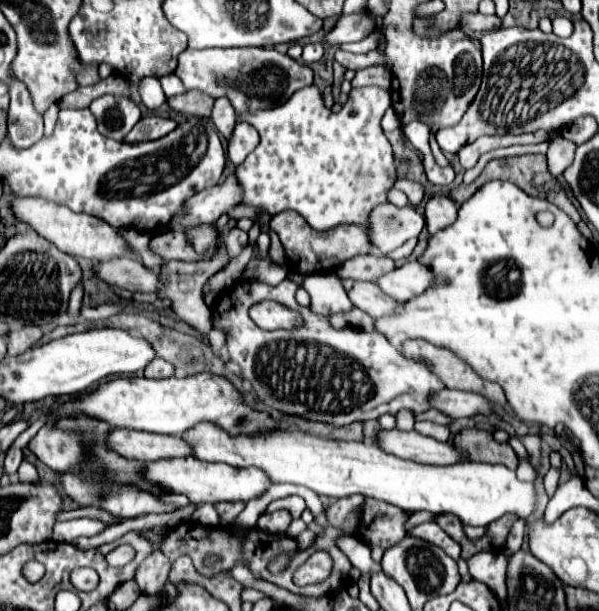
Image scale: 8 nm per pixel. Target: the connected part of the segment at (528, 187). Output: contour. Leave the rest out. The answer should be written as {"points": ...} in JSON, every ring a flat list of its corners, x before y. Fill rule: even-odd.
{"points":[[516,155,516,157,492,159,492,161,484,167,484,171,480,173,480,177,478,177,474,183,470,183,470,185,464,185,464,183,462,183,462,185,454,187,454,189,450,191,450,199,456,201,456,203,464,203,466,199,470,199,470,197,476,193,476,189,480,189,486,181,492,181,492,179,506,179,506,181,518,185,520,189,524,189,528,195,532,195,532,197,542,197,542,199,554,203,554,205,560,207,564,213,568,213,574,223,580,223,580,221,582,221,578,209,576,209,576,207,572,205,572,201,566,197,562,183,560,183,556,177,550,175,548,163,546,163,546,155]]}

